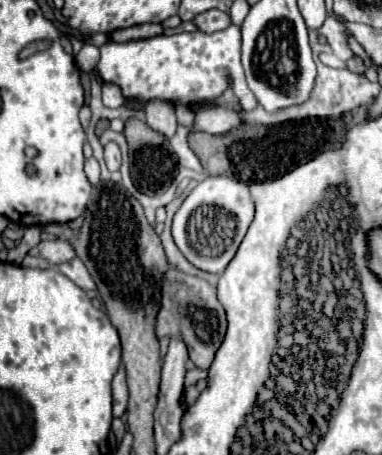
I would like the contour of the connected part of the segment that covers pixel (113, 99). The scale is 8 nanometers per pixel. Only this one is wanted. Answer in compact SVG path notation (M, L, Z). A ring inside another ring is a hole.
M103 84L103 104L109 108L119 108L123 106L127 100L121 94L121 88L117 84Z

